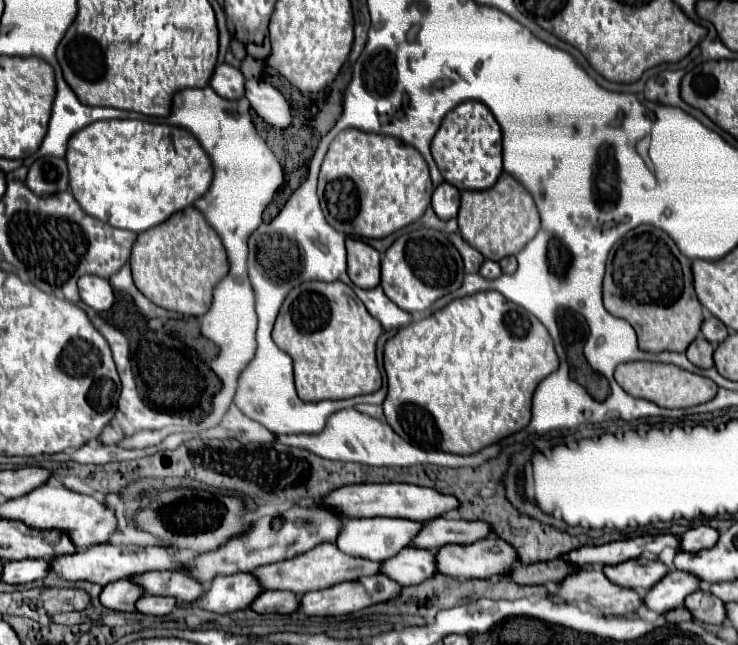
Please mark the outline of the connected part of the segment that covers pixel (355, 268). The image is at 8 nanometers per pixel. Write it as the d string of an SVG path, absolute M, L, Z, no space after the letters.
M346 238L348 276L360 288L374 288L380 284L380 254L356 238Z

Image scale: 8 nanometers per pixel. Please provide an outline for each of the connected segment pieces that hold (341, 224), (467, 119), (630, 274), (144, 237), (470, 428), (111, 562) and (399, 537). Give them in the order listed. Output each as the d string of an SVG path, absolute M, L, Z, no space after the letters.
M348 128L332 140L318 176L318 198L328 224L342 234L364 238L384 238L418 220L430 206L432 190L434 186L430 182L428 164L416 148L394 136L370 134L356 128Z
M466 100L450 110L432 140L432 156L446 182L458 190L490 188L502 172L502 134L492 112L476 100Z
M638 226L624 234L616 248L610 250L608 262L606 262L606 276L604 276L604 306L610 314L620 316L632 324L632 328L638 334L638 344L646 352L684 352L688 344L698 336L700 324L704 320L702 306L696 298L694 286L692 286L692 268L690 260L678 250L674 240L660 228L654 226Z
M188 206L188 208L172 214L172 218L164 220L162 224L138 234L138 238L132 246L132 254L130 254L130 268L132 268L136 288L156 306L160 306L164 310L186 314L186 316L202 316L210 306L212 288L228 272L228 262L226 262L226 252L224 252L224 246L222 246L218 234L208 226L204 216L194 206Z
M478 292L474 296L456 298L454 302L444 306L442 310L432 312L430 316L400 328L392 338L388 338L388 342L384 346L384 370L388 376L388 394L386 394L386 400L382 404L384 418L392 426L392 430L396 430L396 434L400 434L400 438L410 442L412 446L418 446L424 450L444 450L444 452L452 452L452 454L472 454L472 452L478 452L480 448L508 436L508 434L522 430L530 422L532 392L534 392L536 384L542 378L546 378L550 372L554 372L556 368L558 368L558 356L554 352L552 338L550 338L548 330L538 322L536 316L532 316L524 308L508 302L500 292Z
M98 544L98 546L90 546L86 550L78 550L74 554L64 554L64 556L56 556L50 560L50 570L62 578L62 580L88 580L88 582L96 582L100 586L106 586L108 582L120 580L120 578L128 578L132 574L142 574L142 572L150 572L150 570L182 570L182 564L178 560L174 560L166 548L160 546L132 546L132 544Z
M352 518L352 520L342 522L342 528L336 538L336 546L348 556L382 562L382 560L392 558L404 546L410 546L412 534L416 534L420 526L422 526L420 522L402 520L402 518Z

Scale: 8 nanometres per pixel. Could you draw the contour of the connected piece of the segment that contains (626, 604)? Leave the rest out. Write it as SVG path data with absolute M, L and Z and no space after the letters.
M580 568L572 574L568 574L558 588L552 592L552 596L560 598L560 602L588 602L596 608L600 608L602 614L614 614L624 616L642 606L642 596L636 590L620 588L612 584L602 568Z

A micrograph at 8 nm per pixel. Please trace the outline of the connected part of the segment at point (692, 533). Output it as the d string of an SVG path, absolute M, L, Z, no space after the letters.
M698 526L698 528L690 528L686 534L682 534L680 538L680 550L682 552L698 552L702 548L712 548L716 544L718 538L718 530L710 528L710 526Z

